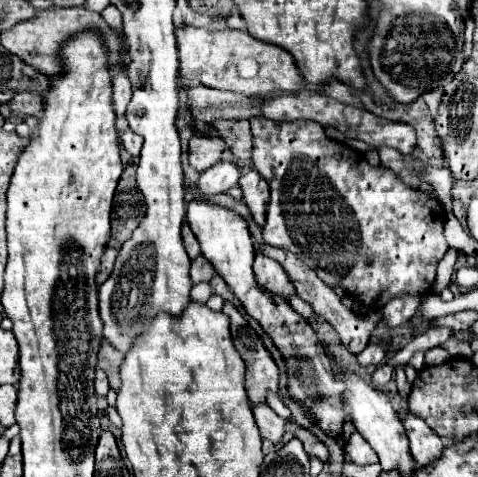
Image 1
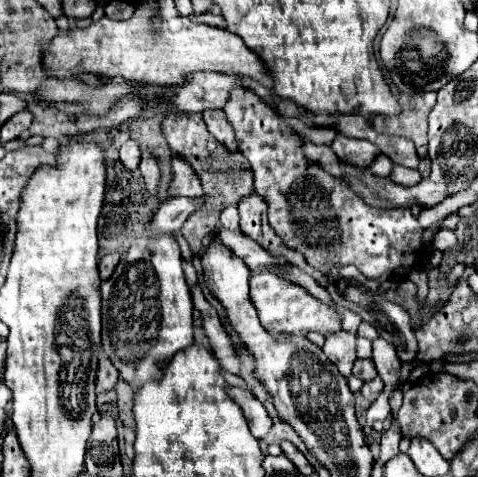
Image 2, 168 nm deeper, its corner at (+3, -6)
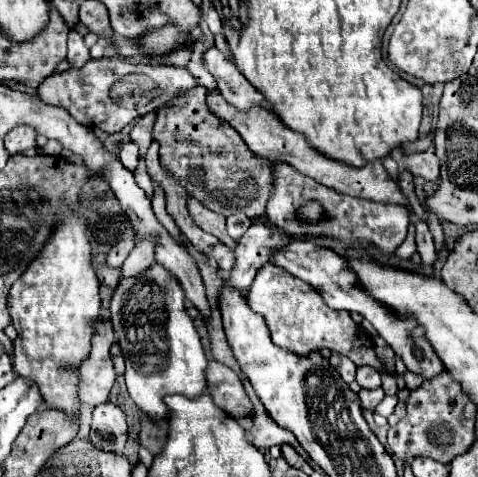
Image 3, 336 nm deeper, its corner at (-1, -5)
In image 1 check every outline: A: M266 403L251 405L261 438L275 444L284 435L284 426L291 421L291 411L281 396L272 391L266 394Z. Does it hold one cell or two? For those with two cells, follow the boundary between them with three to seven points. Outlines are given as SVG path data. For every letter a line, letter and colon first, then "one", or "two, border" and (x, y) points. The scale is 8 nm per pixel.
A: two, border (265, 403), (276, 412), (286, 422)

